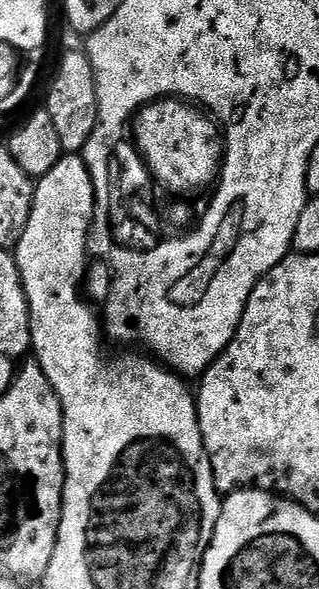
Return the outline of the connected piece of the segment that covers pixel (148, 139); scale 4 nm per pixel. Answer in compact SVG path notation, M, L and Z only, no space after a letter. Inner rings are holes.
M164 97L135 113L132 133L133 129L133 144L143 157L149 158L154 172L163 179L170 179L175 188L189 187L192 191L207 193L224 179L223 164L228 161L225 134L211 108L181 97Z

